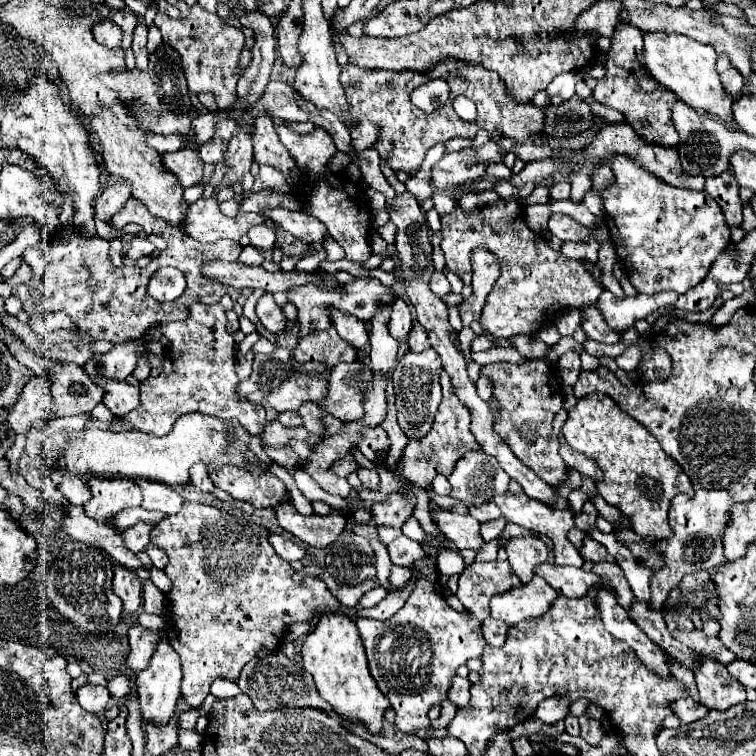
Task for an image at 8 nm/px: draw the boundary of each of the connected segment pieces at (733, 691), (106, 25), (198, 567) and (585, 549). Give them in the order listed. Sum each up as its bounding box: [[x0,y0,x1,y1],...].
[[694,657,746,709],[94,19,122,49],[150,511,340,707],[580,537,616,563]]

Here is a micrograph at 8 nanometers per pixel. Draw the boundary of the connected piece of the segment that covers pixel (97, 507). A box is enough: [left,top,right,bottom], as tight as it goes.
[84,477,142,523]

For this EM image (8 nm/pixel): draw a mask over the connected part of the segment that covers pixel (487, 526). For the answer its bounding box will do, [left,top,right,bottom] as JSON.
[482,517,506,541]

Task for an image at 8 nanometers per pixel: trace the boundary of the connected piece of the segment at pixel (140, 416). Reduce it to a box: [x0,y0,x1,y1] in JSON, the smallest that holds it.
[114,303,266,437]

